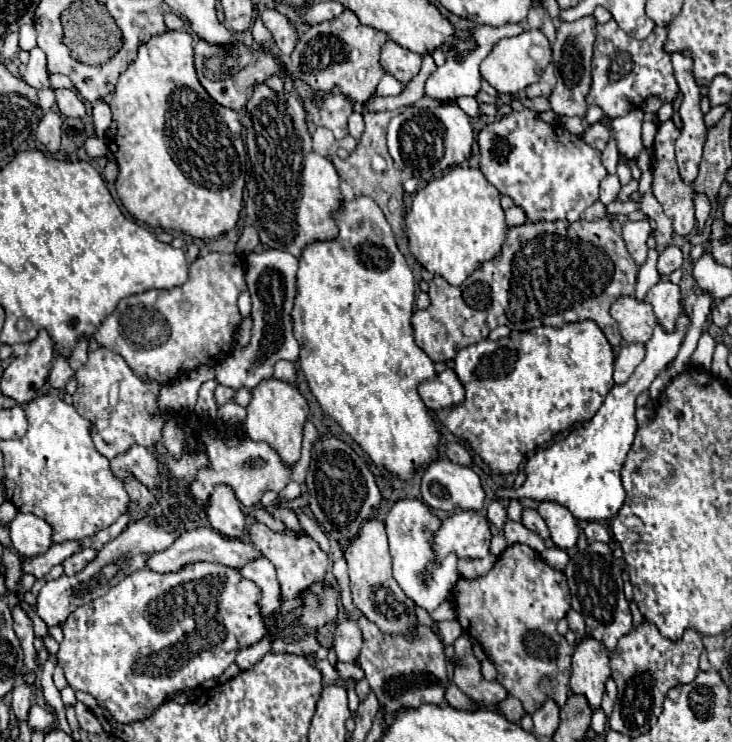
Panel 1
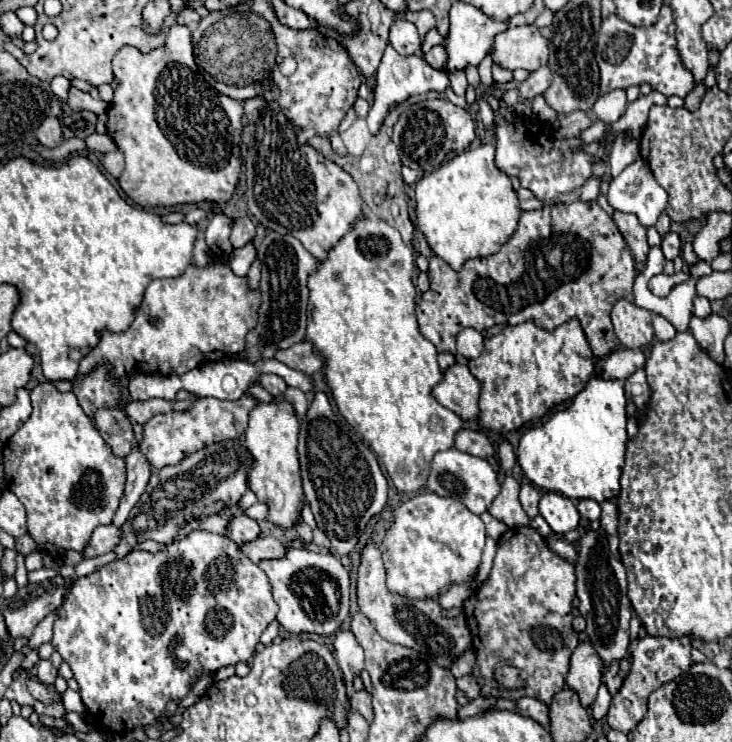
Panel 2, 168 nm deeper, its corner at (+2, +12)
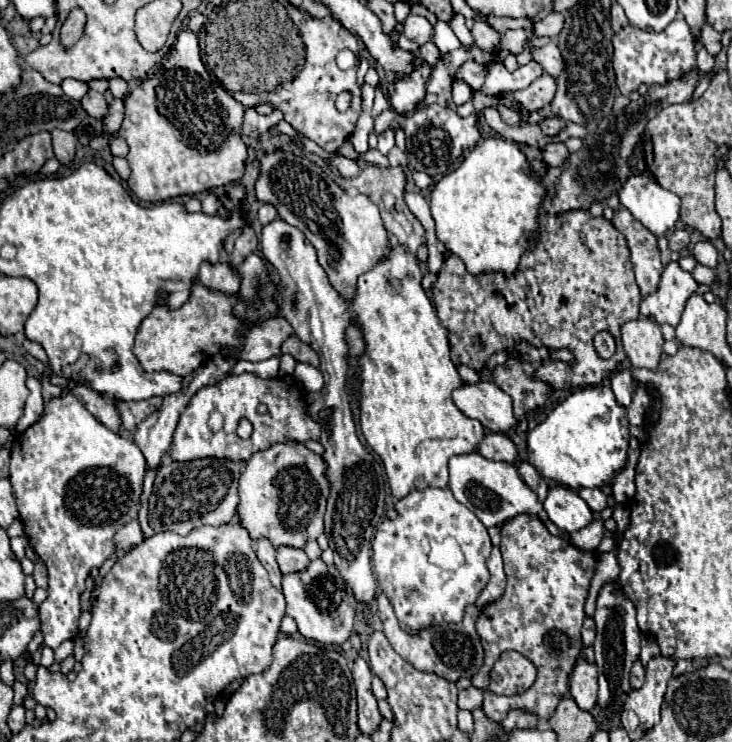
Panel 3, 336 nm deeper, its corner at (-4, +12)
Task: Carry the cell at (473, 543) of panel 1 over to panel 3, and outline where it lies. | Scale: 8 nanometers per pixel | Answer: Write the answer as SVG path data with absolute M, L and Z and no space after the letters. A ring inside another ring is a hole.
M424 488L414 490L402 500L398 500L378 524L372 542L372 564L380 590L390 600L402 630L408 634L418 634L430 626L438 624L458 624L464 616L466 606L474 604L482 588L488 584L486 560L490 556L492 544L484 524L462 506L448 488ZM450 542L456 542L456 550L450 550Z

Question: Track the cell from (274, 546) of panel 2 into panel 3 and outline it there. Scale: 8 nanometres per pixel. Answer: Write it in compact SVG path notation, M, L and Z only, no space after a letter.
M282 546L278 548L278 556L276 556L282 574L290 574L290 572L302 572L308 568L310 560L306 556L304 550L298 548L290 548L290 546Z

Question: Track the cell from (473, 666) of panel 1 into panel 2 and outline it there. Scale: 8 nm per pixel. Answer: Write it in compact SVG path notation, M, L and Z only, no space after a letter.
M462 676L462 678L458 678L458 680L456 680L456 686L458 686L462 692L466 692L466 696L468 696L470 700L474 700L474 698L480 696L480 682L478 682L474 676Z

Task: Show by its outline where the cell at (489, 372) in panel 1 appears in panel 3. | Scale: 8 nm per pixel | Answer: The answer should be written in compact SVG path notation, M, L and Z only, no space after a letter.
M520 342L516 348L520 350L524 362L520 362L518 358L508 358L506 366L500 366L492 372L492 380L506 394L512 396L514 414L524 416L528 410L542 406L548 398L548 392L552 390L546 382L534 380L534 368L538 368L544 362L544 358L570 362L574 356L570 350L552 352L548 348L536 348L526 342Z

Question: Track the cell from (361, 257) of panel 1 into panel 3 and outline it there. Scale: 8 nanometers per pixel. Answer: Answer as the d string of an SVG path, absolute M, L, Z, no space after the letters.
M396 244L392 246L392 252L388 258L384 258L382 262L378 262L370 272L362 274L358 278L358 294L356 294L356 300L350 304L350 310L356 312L358 316L358 324L364 328L364 336L366 336L366 352L360 360L360 374L358 374L358 380L360 380L360 428L362 428L362 434L368 442L368 446L380 456L382 464L384 464L384 470L386 470L386 480L388 480L388 486L390 486L390 492L394 498L404 498L408 496L410 492L414 490L424 490L424 488L430 488L430 486L436 486L436 488L448 488L448 460L452 456L458 456L458 454L470 454L478 448L478 444L482 442L482 438L486 436L484 432L484 426L478 422L478 420L472 420L468 416L464 416L456 404L452 402L452 392L456 388L462 388L464 386L464 380L460 378L452 358L450 358L450 340L448 340L448 332L446 328L442 326L442 322L438 320L436 316L436 310L430 302L430 298L426 296L424 288L422 288L422 272L420 272L420 266L418 266L418 260L412 258L404 246Z

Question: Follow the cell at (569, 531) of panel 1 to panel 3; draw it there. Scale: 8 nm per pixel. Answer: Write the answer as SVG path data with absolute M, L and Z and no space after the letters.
M554 486L546 500L544 500L544 510L548 518L566 532L578 532L580 528L588 526L594 518L592 510L588 504L570 488L566 486Z

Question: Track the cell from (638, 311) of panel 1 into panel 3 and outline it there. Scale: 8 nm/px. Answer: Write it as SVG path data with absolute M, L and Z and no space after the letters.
M640 318L622 326L624 352L634 368L656 370L662 356L662 332L654 320Z

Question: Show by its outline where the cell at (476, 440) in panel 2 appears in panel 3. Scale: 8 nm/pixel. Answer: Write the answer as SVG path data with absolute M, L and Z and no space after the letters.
M488 432L484 440L478 446L478 452L488 460L502 460L502 462L514 462L518 456L516 444L506 434Z

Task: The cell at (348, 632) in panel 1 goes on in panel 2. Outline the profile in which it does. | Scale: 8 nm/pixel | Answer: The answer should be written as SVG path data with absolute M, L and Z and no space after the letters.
M340 630L334 636L334 650L338 666L348 682L352 682L354 674L360 674L364 668L364 650L360 648L356 636L350 630Z

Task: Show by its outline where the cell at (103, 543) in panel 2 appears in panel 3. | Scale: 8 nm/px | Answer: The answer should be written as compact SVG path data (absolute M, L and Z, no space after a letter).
M132 520L130 524L122 526L114 536L114 542L116 542L118 550L128 550L132 546L138 546L142 540L144 540L144 532L142 532L138 520Z

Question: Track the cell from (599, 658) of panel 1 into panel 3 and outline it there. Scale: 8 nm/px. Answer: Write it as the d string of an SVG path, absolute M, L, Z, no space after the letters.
M580 660L572 674L570 674L570 694L576 700L578 708L592 710L596 704L596 692L598 692L598 670L594 664L588 664L586 660Z

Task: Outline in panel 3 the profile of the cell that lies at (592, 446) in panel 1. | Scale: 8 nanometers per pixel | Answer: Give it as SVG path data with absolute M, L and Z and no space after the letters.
M588 386L572 392L564 402L560 402L550 416L540 422L526 436L528 444L528 462L548 480L554 480L566 488L602 488L606 482L612 484L614 476L626 466L626 450L628 450L628 418L626 410L620 408L614 400L614 392L608 386Z

